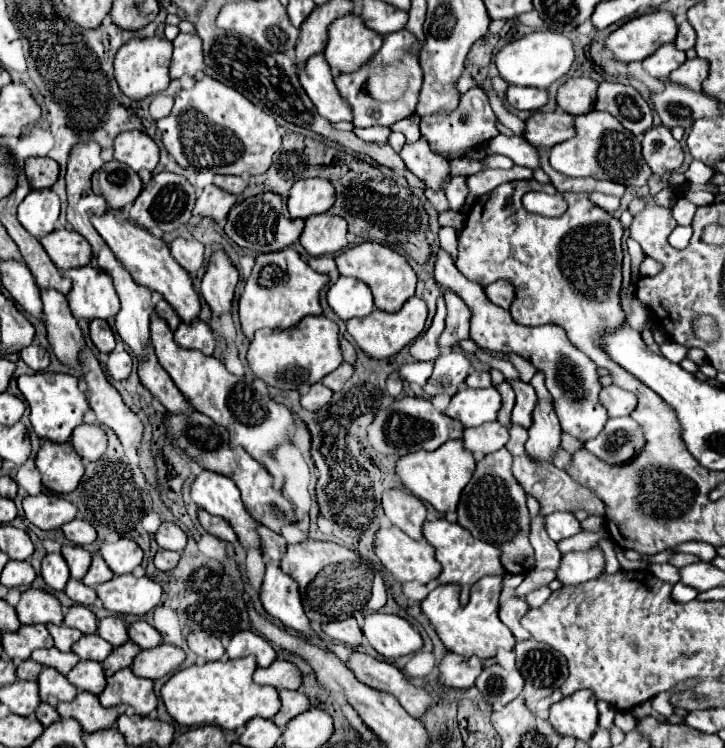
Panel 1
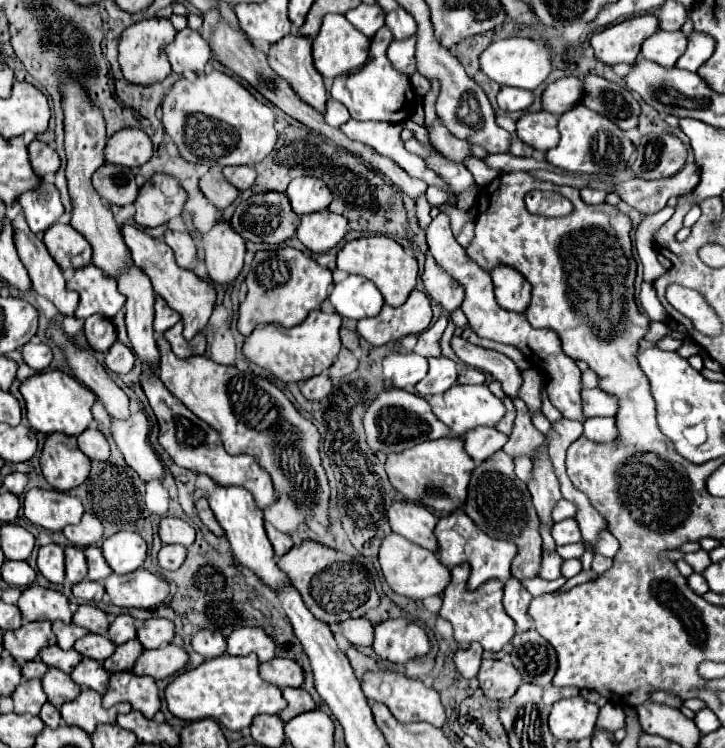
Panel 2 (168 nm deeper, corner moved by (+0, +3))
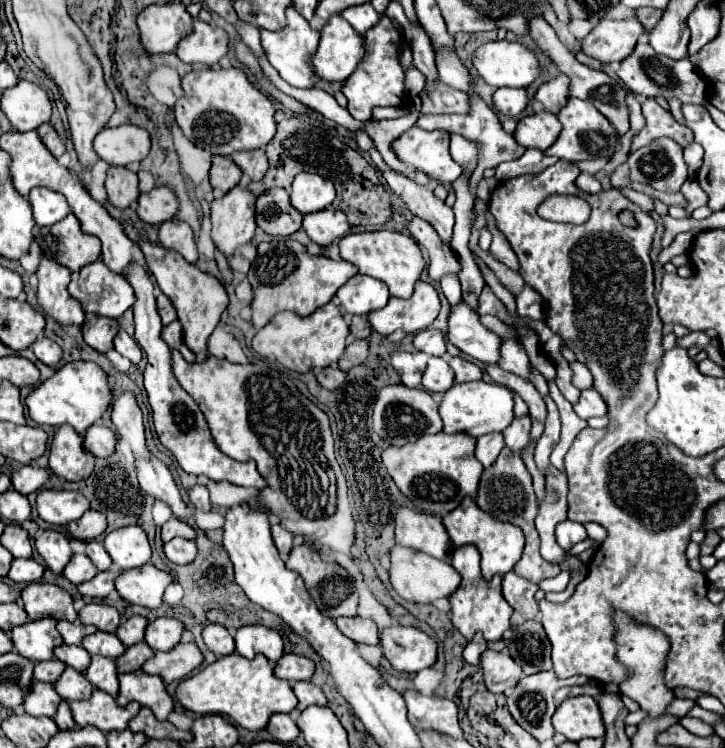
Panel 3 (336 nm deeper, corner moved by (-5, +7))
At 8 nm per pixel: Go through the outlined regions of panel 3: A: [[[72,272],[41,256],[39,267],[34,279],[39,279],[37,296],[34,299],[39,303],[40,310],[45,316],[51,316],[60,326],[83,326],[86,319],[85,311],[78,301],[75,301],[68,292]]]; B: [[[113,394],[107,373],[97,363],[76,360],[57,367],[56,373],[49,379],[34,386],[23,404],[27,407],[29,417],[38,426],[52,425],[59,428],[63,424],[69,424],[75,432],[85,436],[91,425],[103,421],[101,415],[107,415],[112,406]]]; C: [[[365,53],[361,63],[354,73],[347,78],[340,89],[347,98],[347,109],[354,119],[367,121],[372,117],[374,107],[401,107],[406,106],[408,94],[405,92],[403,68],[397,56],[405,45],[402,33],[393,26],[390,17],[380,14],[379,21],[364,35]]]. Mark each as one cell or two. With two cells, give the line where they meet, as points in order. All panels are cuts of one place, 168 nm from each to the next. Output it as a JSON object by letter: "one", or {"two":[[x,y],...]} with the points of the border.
{"A":"one","B":"one","C":"one"}

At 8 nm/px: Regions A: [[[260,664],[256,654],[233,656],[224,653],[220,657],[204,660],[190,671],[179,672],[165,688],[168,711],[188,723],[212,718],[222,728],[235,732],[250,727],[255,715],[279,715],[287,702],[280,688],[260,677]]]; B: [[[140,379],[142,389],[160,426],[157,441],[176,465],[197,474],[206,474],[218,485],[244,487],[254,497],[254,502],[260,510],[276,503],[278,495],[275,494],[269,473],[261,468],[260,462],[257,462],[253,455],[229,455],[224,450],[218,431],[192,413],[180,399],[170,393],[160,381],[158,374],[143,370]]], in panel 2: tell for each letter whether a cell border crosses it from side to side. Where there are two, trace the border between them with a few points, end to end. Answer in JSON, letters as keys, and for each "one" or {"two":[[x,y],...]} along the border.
{"A":"one","B":"one"}

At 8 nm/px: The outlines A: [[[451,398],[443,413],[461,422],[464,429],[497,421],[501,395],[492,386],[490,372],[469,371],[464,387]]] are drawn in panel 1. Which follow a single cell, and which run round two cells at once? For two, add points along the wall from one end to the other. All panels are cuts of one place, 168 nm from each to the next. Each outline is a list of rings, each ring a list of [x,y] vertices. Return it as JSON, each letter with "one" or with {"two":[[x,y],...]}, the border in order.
{"A":{"two":[[464,386],[476,388],[491,386]]}}

